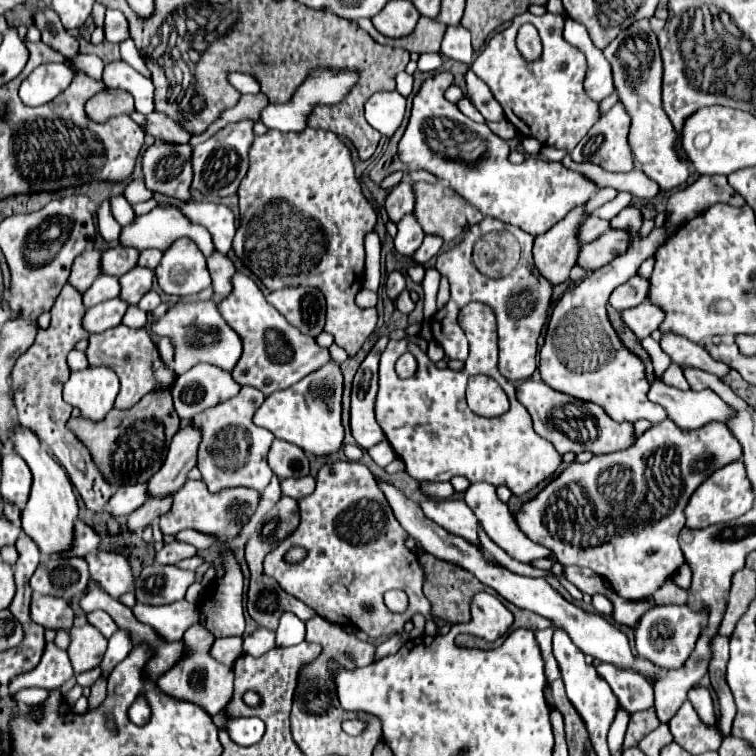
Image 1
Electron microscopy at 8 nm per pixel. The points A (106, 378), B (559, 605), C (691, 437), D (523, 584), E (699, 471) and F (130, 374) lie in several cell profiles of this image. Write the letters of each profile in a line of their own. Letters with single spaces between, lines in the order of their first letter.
A
B D
C E
F

